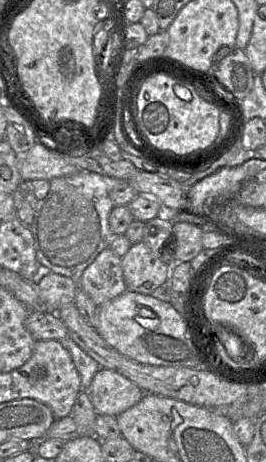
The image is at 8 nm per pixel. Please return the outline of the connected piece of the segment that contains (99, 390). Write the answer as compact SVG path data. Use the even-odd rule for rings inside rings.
M100 367L93 376L88 389L83 390L89 395L97 414L114 417L117 417L119 414L136 405L145 394L135 383L125 376L116 371L102 367Z

